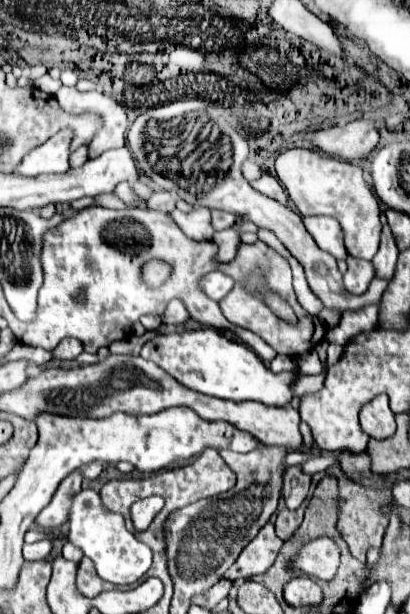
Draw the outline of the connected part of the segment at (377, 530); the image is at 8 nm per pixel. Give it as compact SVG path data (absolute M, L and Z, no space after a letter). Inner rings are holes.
M333 465L327 471L315 475L313 477L313 485L319 481L319 477L325 477L325 475L335 475L339 479L339 495L341 495L341 501L339 501L339 521L337 521L337 529L343 535L343 539L347 541L351 555L357 561L365 563L367 549L369 547L379 547L383 543L383 535L387 531L389 517L381 509L383 509L383 505L389 505L393 501L391 489L385 489L385 487L381 487L381 489L363 487L363 485L355 483L353 479L345 477L345 473L343 473L343 469L339 465Z

